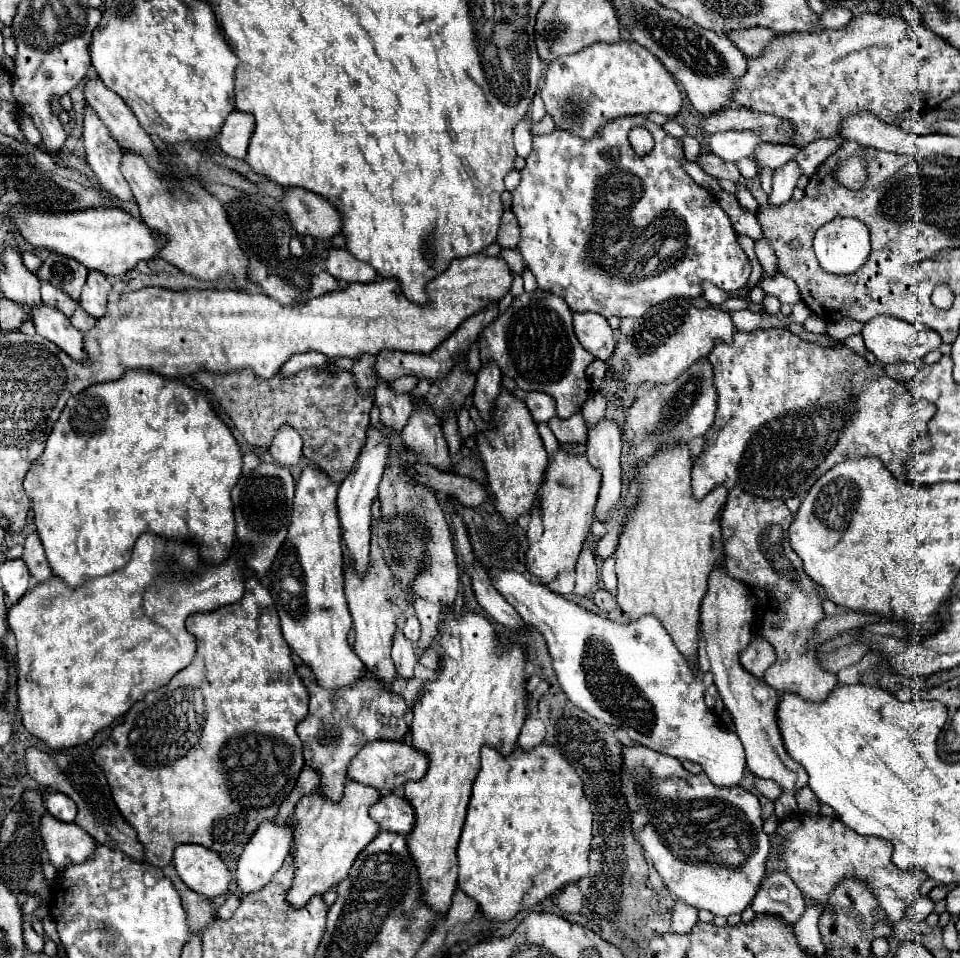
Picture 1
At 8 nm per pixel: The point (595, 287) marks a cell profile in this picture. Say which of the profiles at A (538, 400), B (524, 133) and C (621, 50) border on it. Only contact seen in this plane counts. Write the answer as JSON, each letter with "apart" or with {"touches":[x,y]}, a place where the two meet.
{"A":"apart","B":{"touches":[531,147]},"C":{"touches":[599,126]}}

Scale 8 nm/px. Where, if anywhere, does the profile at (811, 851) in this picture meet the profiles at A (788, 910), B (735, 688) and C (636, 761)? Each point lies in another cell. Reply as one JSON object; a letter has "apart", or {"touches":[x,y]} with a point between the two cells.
{"A":{"touches":[790,878]},"B":{"touches":[788,815]},"C":{"touches":[768,855]}}

